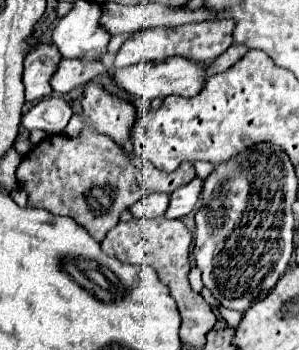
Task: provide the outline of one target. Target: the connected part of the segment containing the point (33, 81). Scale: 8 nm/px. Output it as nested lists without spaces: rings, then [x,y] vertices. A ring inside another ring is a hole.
[[[39,42],[25,58],[25,72],[23,72],[23,84],[25,84],[25,98],[29,102],[45,98],[53,92],[51,78],[53,70],[57,70],[63,56],[59,54],[57,46]]]

